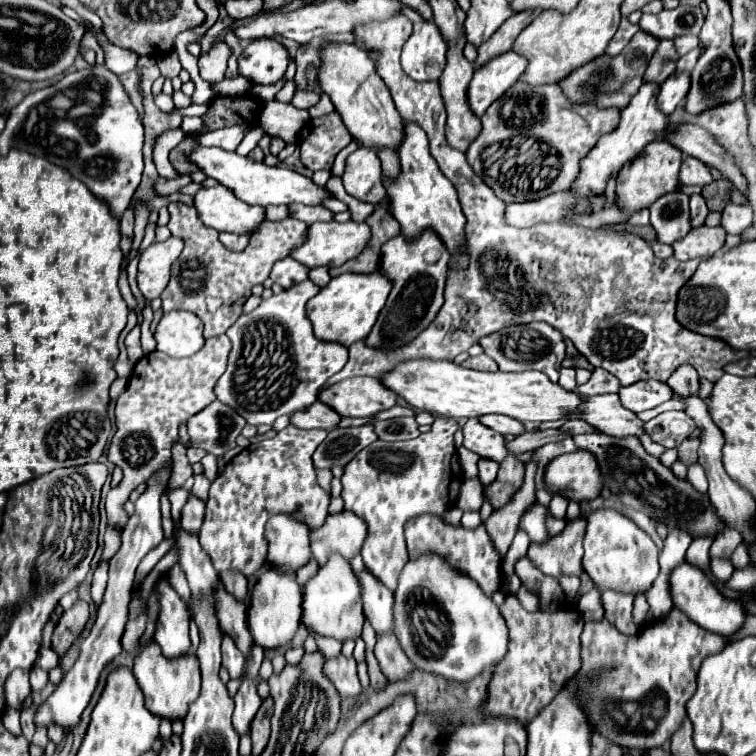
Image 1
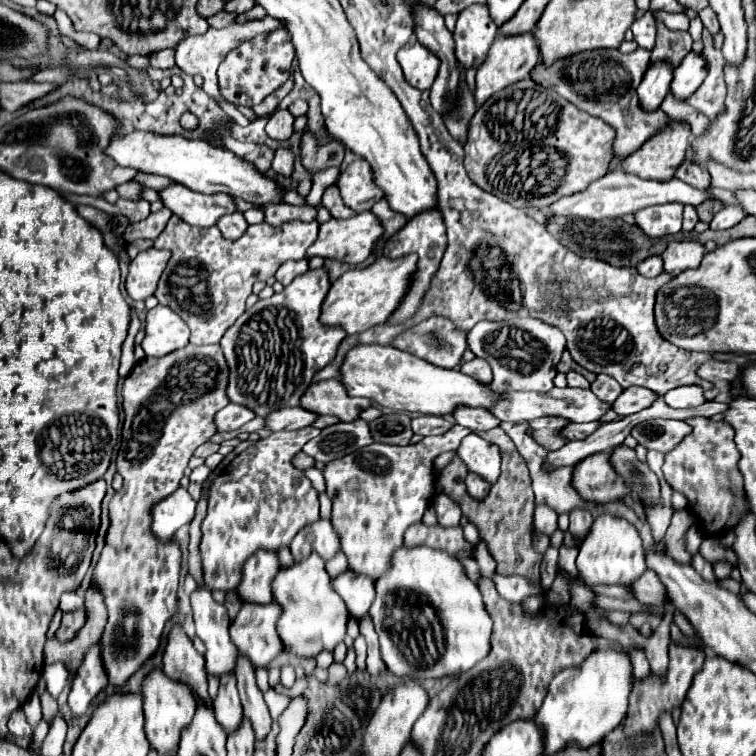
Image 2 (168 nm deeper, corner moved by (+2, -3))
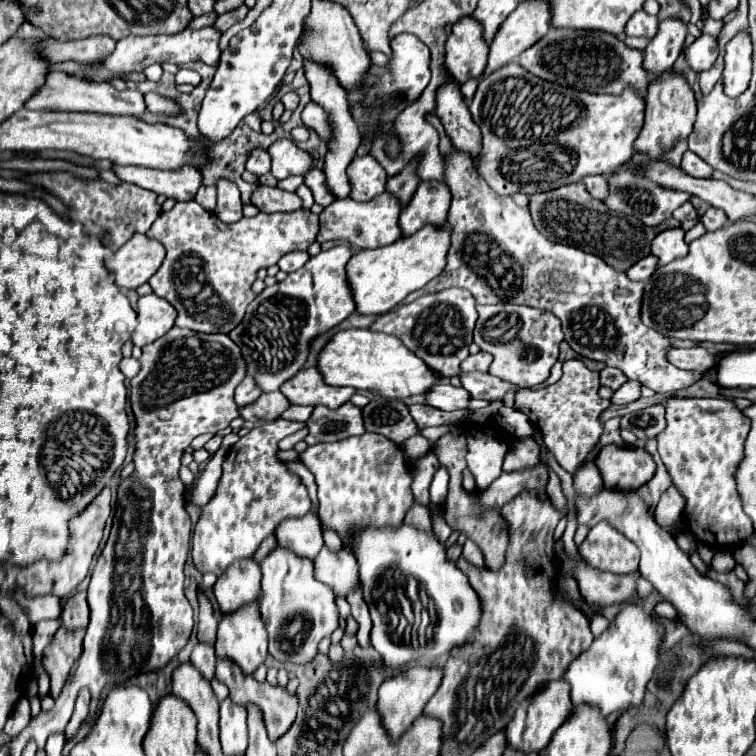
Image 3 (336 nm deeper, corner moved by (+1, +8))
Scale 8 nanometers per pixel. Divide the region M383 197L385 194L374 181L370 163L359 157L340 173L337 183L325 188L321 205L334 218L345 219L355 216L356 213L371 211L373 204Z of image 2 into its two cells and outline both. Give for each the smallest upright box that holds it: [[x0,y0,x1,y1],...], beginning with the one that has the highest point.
[[337,157,385,213],[321,183,356,219]]

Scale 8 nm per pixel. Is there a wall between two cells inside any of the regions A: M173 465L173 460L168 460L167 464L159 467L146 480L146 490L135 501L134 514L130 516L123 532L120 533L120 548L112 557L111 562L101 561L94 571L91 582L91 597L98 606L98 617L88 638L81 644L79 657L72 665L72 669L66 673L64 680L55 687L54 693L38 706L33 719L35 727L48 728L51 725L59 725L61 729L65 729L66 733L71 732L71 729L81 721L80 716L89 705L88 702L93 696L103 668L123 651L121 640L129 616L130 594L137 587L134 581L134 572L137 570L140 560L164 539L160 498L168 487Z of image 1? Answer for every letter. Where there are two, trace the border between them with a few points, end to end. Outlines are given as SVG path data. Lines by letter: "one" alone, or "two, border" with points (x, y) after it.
A: two, border (109, 563), (107, 584), (98, 606)

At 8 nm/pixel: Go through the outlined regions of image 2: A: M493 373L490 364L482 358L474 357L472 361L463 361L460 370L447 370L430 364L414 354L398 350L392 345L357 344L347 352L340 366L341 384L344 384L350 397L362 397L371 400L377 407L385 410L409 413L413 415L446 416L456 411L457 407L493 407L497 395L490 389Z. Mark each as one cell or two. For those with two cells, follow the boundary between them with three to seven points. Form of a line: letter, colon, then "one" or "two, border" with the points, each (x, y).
A: two, border (459, 371), (473, 377), (480, 383), (487, 383), (489, 385)

